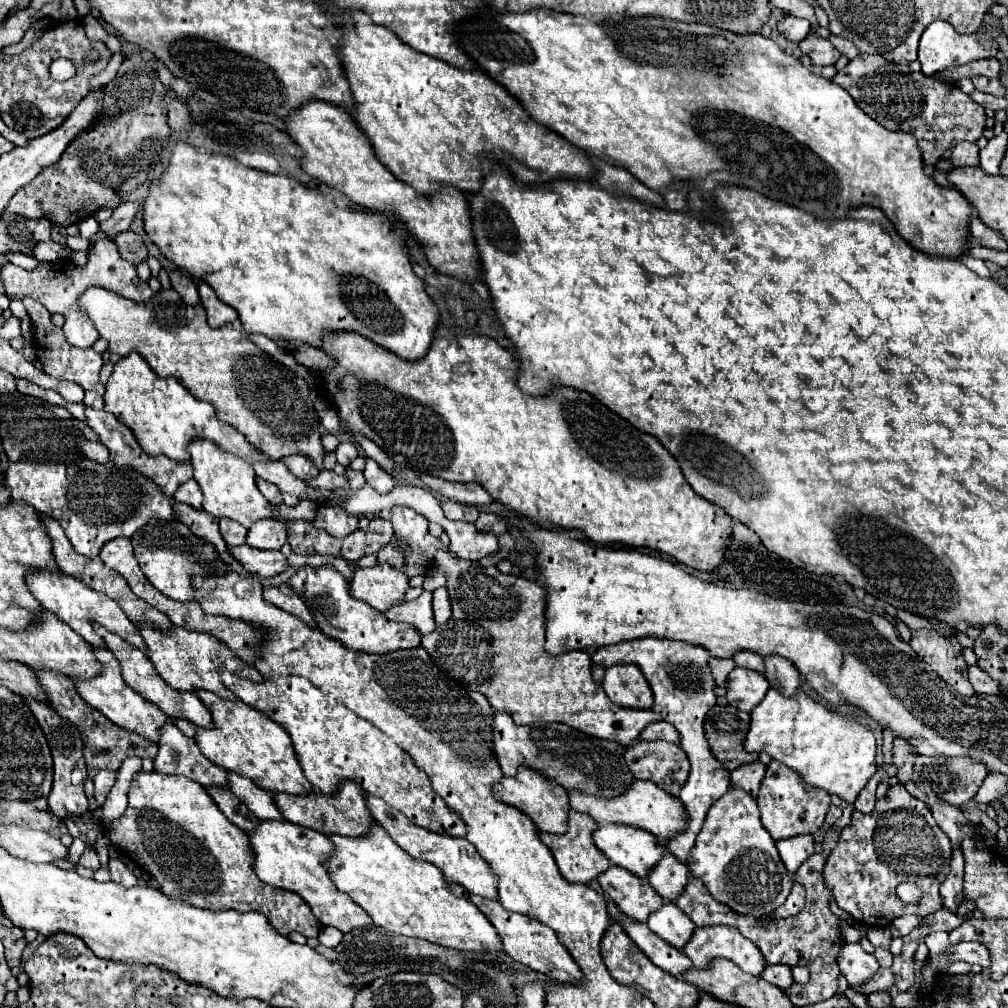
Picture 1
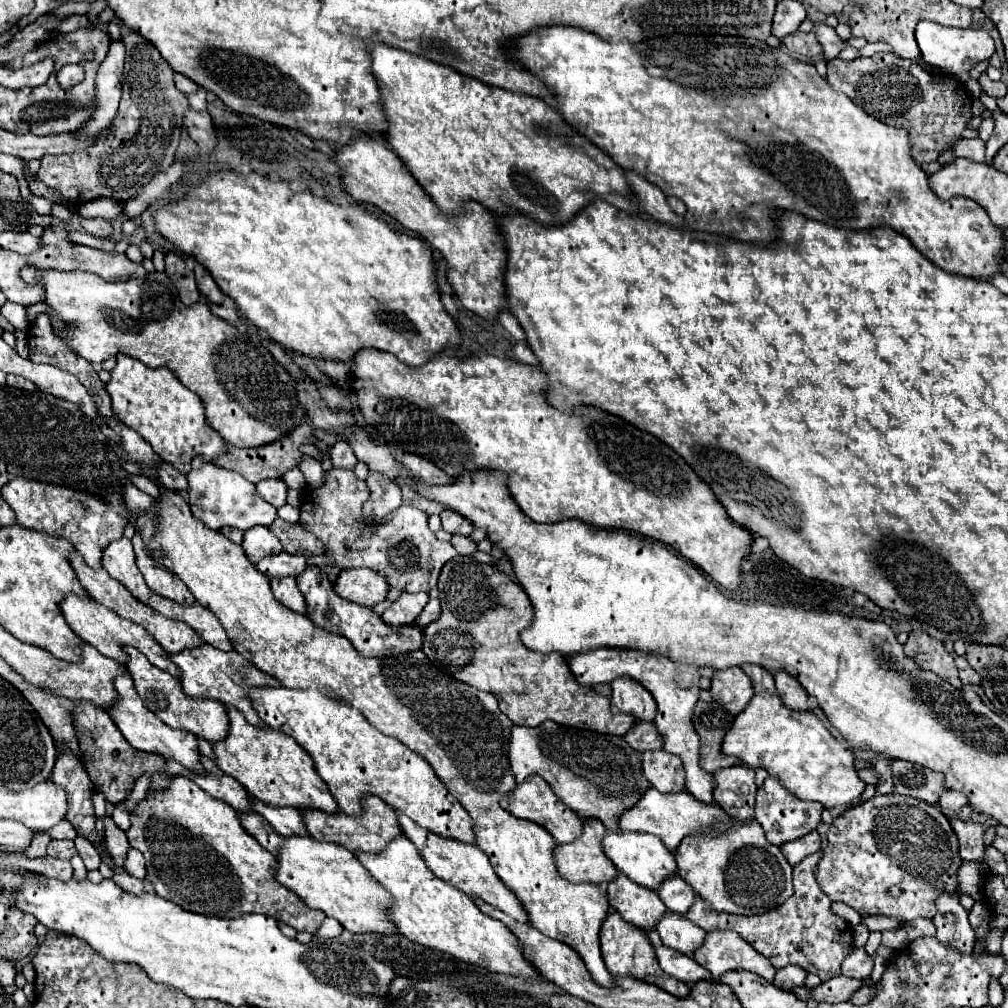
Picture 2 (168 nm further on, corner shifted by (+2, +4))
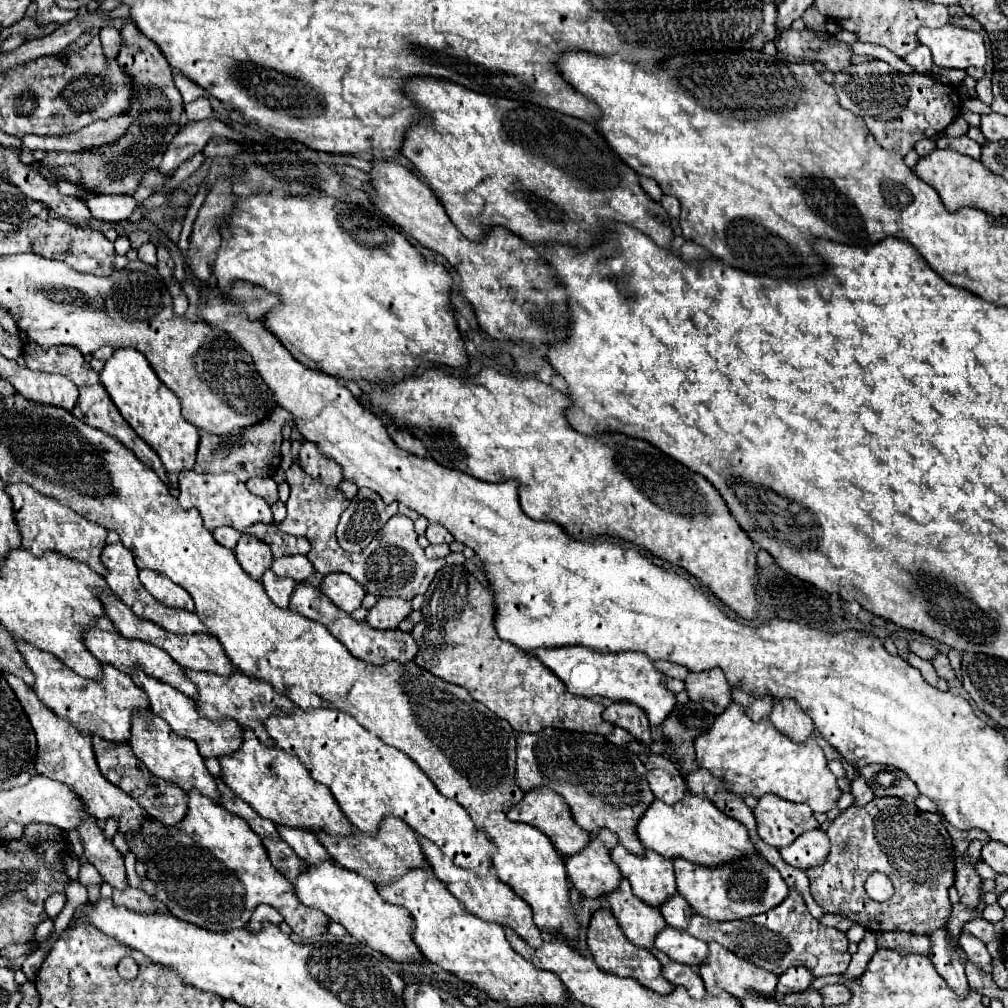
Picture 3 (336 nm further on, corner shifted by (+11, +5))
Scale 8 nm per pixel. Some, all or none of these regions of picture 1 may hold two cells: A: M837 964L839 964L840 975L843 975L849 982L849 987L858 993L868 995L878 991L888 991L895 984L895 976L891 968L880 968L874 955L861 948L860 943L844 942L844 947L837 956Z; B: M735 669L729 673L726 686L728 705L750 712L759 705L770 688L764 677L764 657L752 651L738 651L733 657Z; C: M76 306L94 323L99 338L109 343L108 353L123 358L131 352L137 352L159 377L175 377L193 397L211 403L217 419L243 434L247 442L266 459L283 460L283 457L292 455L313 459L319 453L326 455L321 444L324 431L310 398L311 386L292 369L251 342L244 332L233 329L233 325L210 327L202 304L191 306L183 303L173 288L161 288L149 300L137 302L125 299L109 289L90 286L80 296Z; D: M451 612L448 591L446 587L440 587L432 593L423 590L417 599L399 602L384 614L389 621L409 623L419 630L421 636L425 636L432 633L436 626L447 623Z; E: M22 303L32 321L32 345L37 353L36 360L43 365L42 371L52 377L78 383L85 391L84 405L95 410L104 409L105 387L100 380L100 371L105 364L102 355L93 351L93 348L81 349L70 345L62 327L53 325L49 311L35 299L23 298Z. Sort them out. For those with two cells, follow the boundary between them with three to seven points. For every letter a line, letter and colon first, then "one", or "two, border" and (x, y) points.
A: two, border (879, 967), (871, 978), (849, 986)
B: two, border (735, 666), (756, 670), (763, 674)
C: one
D: two, border (432, 593), (432, 615), (436, 625)
E: one

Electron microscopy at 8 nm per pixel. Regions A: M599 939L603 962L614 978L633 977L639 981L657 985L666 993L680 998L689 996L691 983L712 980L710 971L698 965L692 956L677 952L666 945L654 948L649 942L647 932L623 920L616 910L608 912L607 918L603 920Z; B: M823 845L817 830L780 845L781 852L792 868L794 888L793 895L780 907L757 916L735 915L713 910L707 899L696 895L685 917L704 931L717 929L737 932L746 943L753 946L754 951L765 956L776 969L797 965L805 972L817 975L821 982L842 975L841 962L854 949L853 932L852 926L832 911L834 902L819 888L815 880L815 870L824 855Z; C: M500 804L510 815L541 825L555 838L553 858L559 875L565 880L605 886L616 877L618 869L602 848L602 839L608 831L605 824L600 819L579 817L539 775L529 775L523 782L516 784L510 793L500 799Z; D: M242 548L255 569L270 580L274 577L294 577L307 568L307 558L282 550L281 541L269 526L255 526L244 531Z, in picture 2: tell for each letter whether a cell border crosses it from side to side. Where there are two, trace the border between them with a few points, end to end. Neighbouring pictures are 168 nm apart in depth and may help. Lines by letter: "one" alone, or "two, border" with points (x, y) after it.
A: two, border (654, 948), (653, 951), (658, 965), (665, 972), (690, 984)
B: two, border (822, 848), (805, 856), (791, 867)
C: two, border (582, 819), (581, 832), (578, 836), (571, 842), (556, 844)
D: two, border (281, 550), (272, 554), (266, 554), (254, 564)

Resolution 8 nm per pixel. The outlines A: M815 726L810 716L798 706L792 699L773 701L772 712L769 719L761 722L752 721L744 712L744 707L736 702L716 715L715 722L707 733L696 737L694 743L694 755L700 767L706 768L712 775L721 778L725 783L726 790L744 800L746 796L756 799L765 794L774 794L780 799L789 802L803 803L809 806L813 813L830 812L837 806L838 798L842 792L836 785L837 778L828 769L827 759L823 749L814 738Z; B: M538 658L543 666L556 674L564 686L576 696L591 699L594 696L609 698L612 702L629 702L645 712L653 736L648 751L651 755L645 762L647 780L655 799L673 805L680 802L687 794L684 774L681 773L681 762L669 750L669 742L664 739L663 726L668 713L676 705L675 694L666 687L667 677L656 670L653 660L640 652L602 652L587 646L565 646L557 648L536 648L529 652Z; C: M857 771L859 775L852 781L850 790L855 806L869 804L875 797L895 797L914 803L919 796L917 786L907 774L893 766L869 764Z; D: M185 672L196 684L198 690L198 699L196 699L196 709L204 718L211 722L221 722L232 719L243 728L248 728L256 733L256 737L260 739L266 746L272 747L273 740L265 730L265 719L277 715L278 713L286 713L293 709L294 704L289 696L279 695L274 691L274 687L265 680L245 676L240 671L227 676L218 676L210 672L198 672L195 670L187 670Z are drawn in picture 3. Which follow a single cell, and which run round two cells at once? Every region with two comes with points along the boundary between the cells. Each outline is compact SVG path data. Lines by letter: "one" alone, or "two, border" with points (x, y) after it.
A: two, border (769, 718), (776, 728), (793, 741), (801, 742), (809, 736), (813, 737)
B: two, border (651, 753), (662, 754), (667, 757), (679, 770)
C: two, border (858, 775), (863, 778), (875, 796)
D: one

